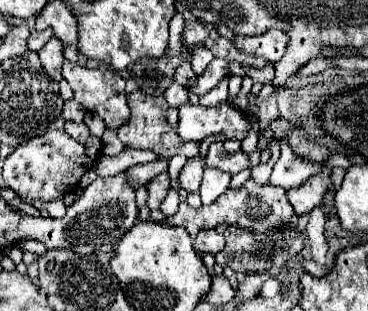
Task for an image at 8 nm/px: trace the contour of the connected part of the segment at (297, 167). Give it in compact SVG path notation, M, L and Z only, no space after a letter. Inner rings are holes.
M281 140L281 158L277 160L271 172L271 184L289 190L301 186L305 180L309 180L319 172L321 172L321 164L297 156L289 146L289 142Z

